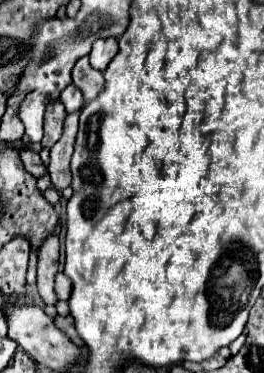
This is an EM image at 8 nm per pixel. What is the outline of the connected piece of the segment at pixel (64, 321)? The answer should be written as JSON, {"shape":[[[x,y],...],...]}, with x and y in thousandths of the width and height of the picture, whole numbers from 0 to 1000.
{"shape":[[[208,847],[208,874],[254,895],[254,906],[292,922],[292,928],[314,928],[314,912],[299,906],[299,895],[284,890],[284,869],[277,869],[277,853],[269,847]]]}

